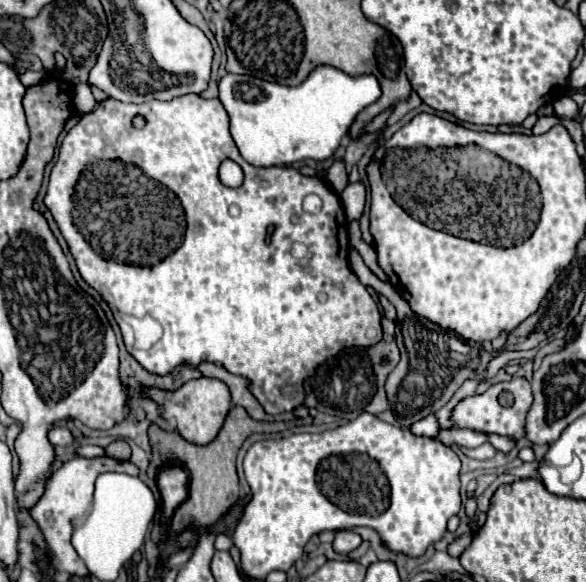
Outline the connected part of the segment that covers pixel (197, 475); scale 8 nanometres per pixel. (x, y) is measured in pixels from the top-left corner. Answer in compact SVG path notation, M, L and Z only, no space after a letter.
M232 407L228 417L226 417L224 427L220 429L218 437L212 443L208 443L208 445L192 445L190 441L184 441L184 437L180 437L180 433L162 431L162 429L158 429L156 423L152 423L150 429L148 429L148 437L150 437L154 459L150 461L148 477L156 477L158 467L166 465L170 461L178 461L190 473L188 499L176 509L176 515L172 517L172 523L170 523L170 531L180 533L180 531L184 531L188 527L208 527L208 525L216 523L238 501L238 473L236 473L236 451L238 451L238 447L254 431L276 433L276 431L282 431L282 429L284 429L284 423L254 421L252 417L248 417L248 413L244 409Z

